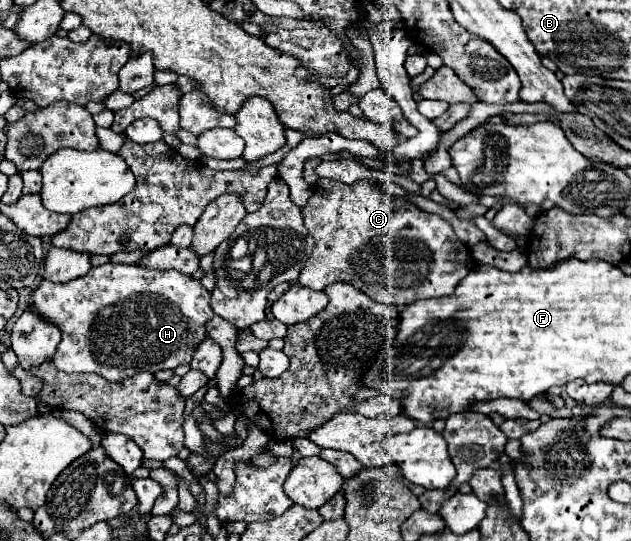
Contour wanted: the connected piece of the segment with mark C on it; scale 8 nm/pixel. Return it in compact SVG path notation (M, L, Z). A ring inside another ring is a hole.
M319 179L311 199L301 211L305 217L305 227L315 237L313 255L299 275L299 283L309 289L321 291L335 281L343 281L351 283L377 303L387 303L401 309L419 299L451 295L455 285L471 271L473 257L467 245L459 243L453 227L445 219L421 211L419 207L413 207L403 199L393 201L391 197L381 193L379 185L373 181L343 185L331 179Z

